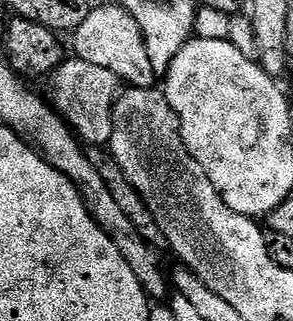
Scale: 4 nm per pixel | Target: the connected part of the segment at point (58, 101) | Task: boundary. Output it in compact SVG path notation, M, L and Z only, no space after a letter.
M71 56L55 69L55 73L50 75L49 82L51 82L50 105L74 130L75 137L80 143L88 147L106 147L113 136L111 110L115 107L116 97L121 90L121 82L115 74L95 64L83 62L79 57Z

